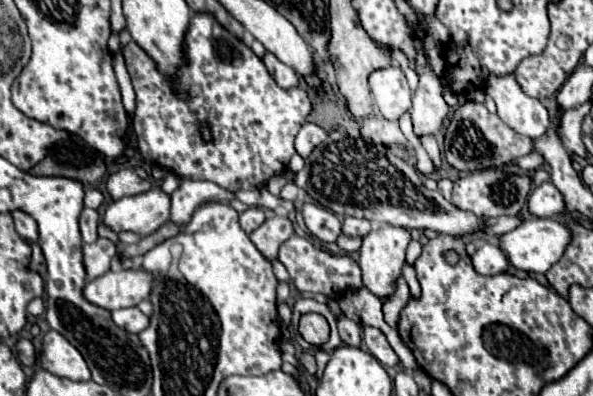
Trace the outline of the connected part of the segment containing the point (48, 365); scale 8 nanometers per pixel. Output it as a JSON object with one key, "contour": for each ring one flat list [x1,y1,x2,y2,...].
{"contour":[[49,330,43,336,43,354,39,356,41,368,69,380,91,380,91,372,81,352,59,332]]}

